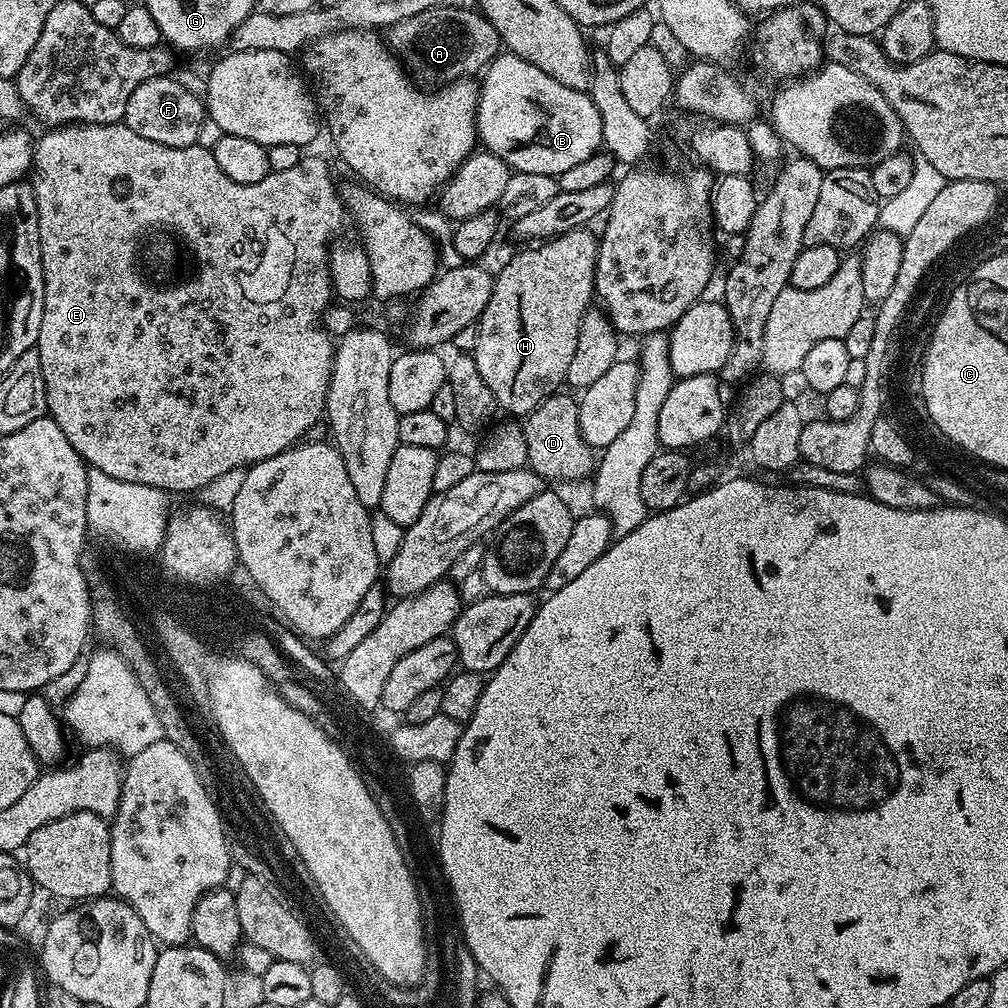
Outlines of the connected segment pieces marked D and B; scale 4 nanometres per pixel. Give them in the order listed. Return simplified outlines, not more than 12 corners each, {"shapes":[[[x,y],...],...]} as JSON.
{"shapes":[[[575,395],[547,396],[523,421],[527,467],[545,482],[594,472]],[[497,56],[476,134],[526,174],[558,178],[601,151],[587,91]]]}

